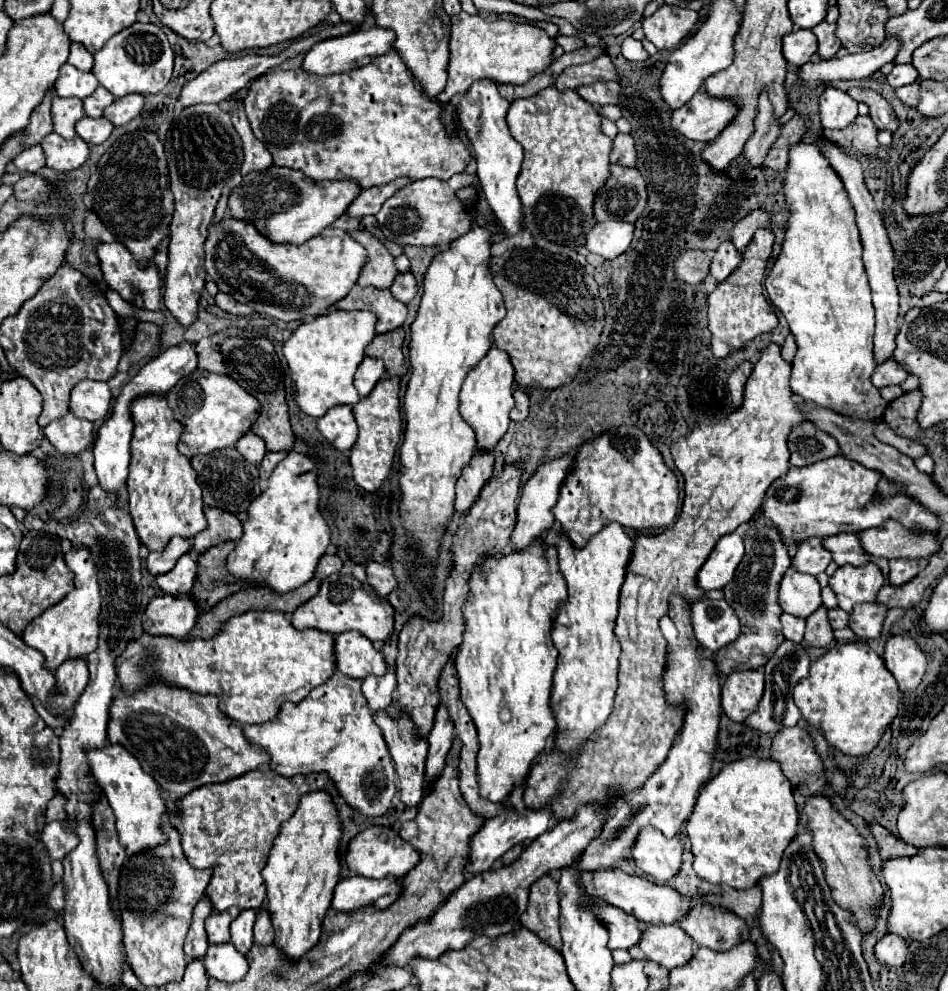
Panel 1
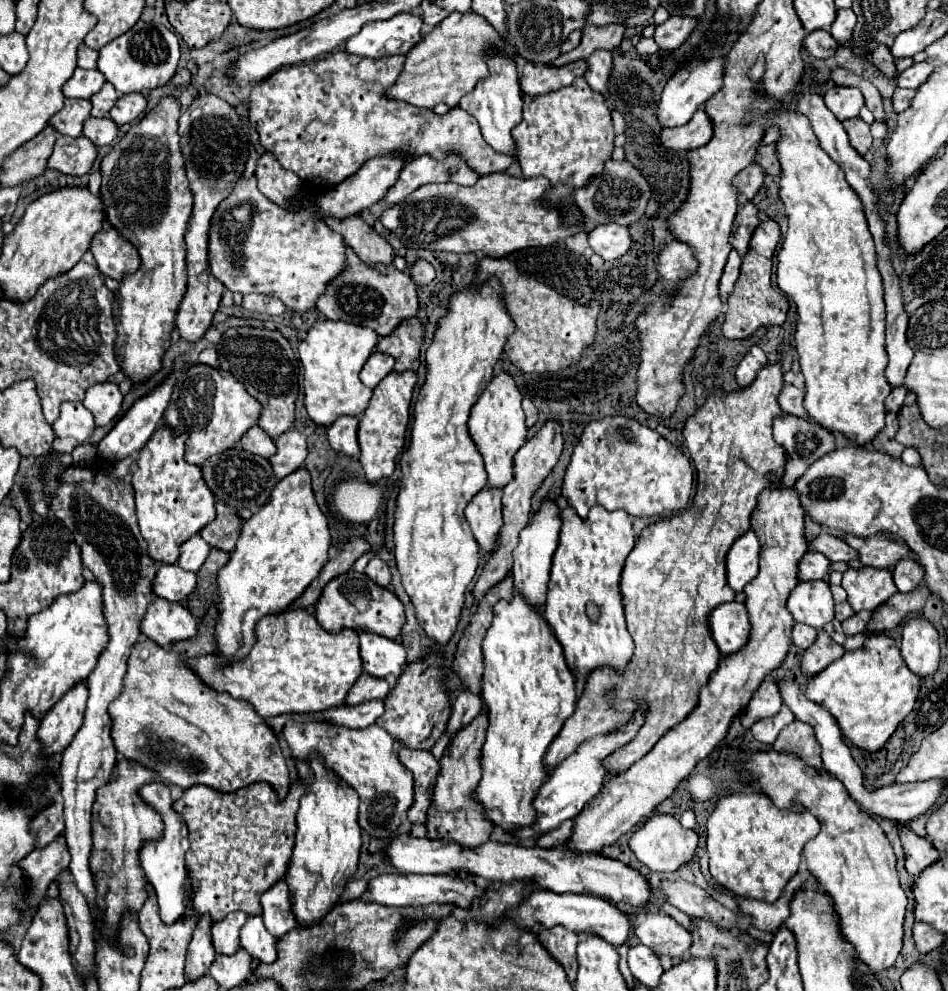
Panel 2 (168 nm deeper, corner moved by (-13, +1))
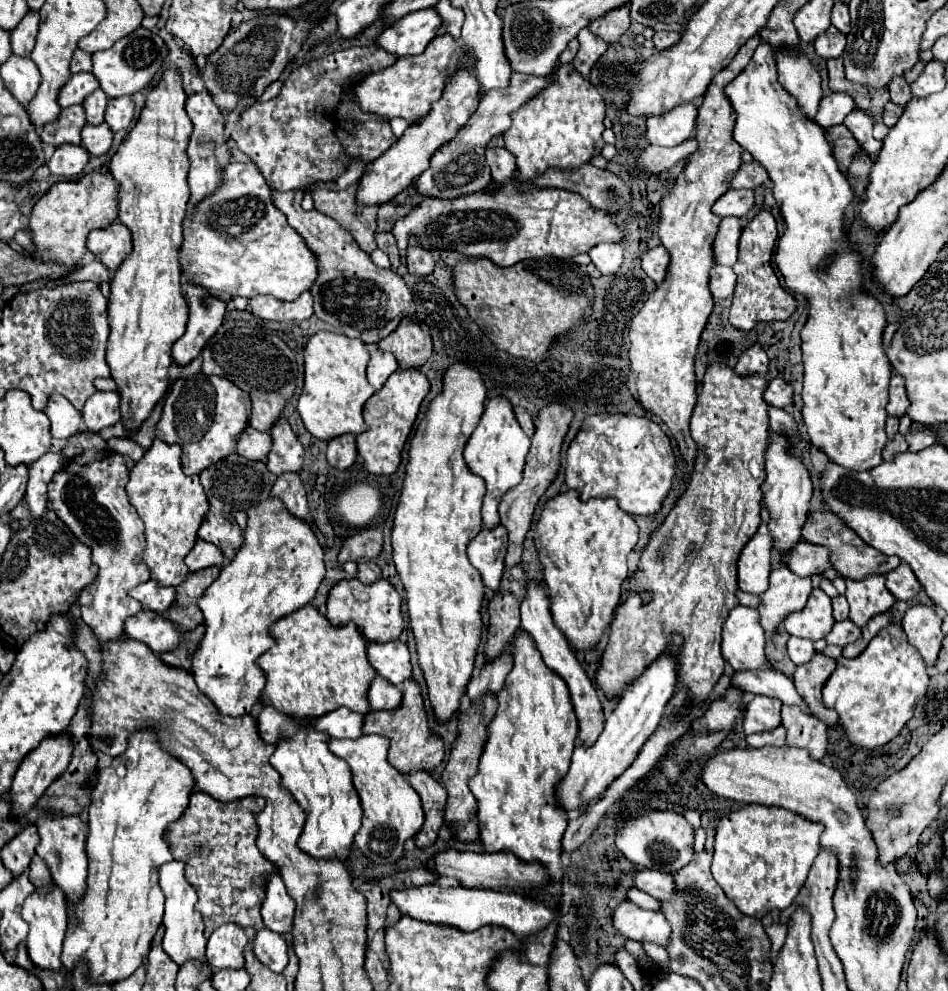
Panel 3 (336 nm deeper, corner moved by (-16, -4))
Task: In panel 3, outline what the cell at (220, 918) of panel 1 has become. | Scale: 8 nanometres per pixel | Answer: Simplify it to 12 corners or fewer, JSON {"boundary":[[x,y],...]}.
{"boundary":[[222,925],[208,939],[212,969],[242,969],[248,937]]}

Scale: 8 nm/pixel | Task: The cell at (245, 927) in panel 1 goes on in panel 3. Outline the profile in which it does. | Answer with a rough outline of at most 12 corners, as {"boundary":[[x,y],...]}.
{"boundary":[[270,929],[256,931],[254,955],[274,973],[288,965],[288,945]]}

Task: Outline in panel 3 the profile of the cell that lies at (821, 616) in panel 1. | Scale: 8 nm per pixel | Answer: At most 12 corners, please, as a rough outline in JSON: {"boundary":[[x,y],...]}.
{"boundary":[[818,651],[796,667],[794,685],[812,713],[836,725],[838,715],[822,705],[822,685],[836,661]]}

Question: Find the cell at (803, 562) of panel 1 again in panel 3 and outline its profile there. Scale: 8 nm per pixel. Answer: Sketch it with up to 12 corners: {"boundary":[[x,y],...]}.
{"boundary":[[774,567],[760,595],[762,627],[774,633],[806,605],[810,577]]}

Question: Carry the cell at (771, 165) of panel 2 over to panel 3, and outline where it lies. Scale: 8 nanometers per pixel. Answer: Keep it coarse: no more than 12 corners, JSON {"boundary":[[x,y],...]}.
{"boundary":[[758,161],[742,163],[734,189],[754,189],[768,181]]}

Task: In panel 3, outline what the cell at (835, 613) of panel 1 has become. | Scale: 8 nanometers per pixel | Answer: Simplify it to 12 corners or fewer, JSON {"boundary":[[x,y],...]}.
{"boundary":[[844,595],[834,597],[834,619],[848,619],[848,601]]}

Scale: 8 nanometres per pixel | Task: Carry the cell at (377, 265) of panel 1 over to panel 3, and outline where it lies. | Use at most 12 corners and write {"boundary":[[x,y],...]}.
{"boundary":[[312,185],[314,209],[376,251],[376,207],[356,207],[356,185]]}

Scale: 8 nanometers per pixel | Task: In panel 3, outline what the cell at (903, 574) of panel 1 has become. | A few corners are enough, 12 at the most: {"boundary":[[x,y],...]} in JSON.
{"boundary":[[910,565],[886,575],[886,587],[900,601],[922,589]]}

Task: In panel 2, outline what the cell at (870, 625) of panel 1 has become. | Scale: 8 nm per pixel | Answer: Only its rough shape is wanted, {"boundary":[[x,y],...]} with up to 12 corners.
{"boundary":[[861,610],[841,622],[845,636],[863,632],[871,612]]}

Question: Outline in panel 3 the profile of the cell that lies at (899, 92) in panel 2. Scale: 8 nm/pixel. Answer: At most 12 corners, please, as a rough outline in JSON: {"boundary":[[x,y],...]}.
{"boundary":[[886,103],[884,125],[892,127],[900,119],[900,105]]}

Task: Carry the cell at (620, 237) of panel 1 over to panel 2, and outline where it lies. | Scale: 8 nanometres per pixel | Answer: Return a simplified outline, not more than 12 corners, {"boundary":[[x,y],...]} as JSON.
{"boundary":[[605,224],[589,232],[589,246],[603,260],[621,258],[631,236]]}

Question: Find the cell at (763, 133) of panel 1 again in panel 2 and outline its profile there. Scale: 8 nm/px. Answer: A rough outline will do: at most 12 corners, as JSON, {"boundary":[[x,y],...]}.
{"boundary":[[751,164],[735,176],[739,196],[753,200],[765,172]]}

